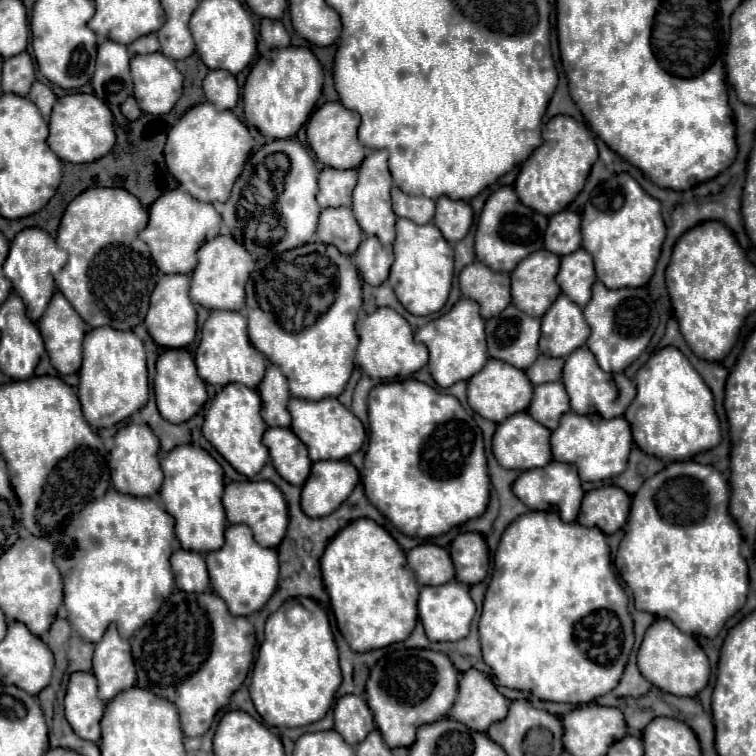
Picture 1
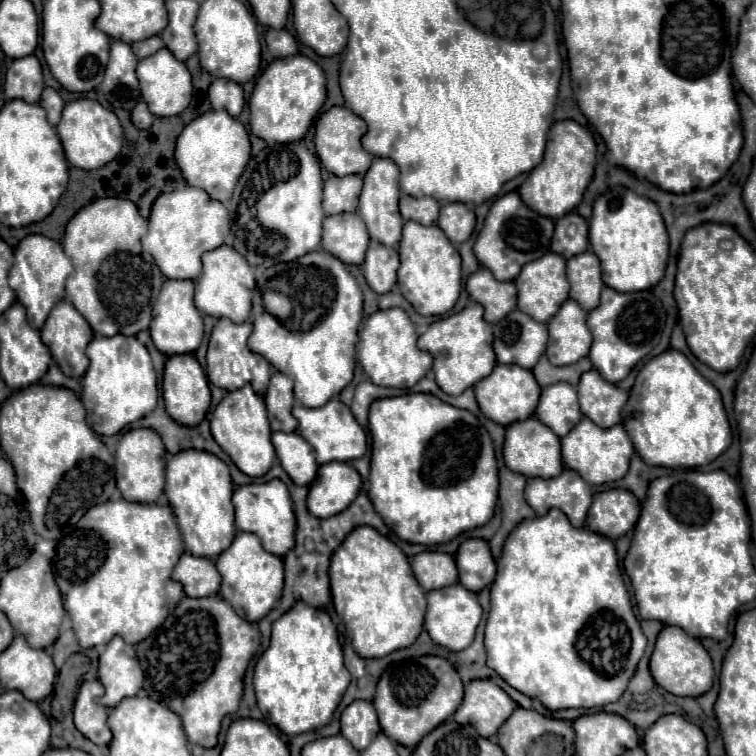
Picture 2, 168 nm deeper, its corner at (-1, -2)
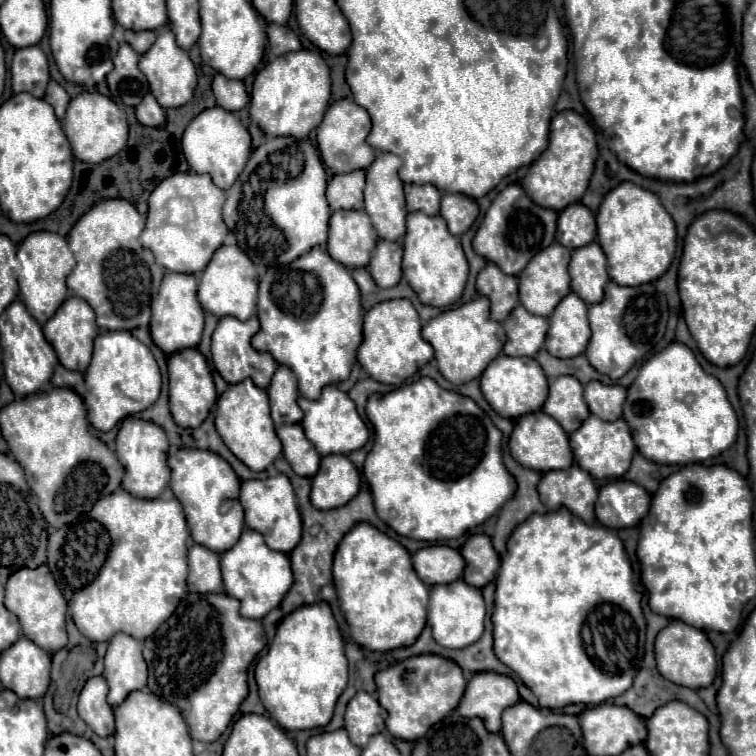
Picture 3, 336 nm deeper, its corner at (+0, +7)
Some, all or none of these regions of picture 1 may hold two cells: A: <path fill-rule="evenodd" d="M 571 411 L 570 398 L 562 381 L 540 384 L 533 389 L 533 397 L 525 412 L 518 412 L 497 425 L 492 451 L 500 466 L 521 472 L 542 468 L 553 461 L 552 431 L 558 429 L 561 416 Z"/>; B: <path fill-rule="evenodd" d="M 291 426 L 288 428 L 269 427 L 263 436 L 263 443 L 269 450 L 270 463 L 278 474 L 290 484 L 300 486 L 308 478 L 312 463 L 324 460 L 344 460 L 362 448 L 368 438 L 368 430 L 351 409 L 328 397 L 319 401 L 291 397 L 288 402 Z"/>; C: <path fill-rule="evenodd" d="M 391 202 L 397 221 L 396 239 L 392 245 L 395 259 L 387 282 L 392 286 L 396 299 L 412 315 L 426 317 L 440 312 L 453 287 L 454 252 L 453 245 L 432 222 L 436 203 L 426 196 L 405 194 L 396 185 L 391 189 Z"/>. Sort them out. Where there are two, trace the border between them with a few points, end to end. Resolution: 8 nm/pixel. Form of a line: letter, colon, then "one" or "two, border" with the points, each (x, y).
A: two, border (527, 411), (534, 419), (551, 431)
B: two, border (290, 427), (307, 448), (308, 457), (313, 462)
C: two, border (397, 217), (407, 217), (418, 224), (431, 222)

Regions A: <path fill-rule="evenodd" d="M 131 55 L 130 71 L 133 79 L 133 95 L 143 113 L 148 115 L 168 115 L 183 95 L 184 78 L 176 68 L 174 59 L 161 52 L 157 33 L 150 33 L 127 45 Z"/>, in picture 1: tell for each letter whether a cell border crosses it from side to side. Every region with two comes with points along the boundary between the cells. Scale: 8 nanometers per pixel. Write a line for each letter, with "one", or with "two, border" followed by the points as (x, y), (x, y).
A: two, border (160, 51), (145, 53), (131, 55)

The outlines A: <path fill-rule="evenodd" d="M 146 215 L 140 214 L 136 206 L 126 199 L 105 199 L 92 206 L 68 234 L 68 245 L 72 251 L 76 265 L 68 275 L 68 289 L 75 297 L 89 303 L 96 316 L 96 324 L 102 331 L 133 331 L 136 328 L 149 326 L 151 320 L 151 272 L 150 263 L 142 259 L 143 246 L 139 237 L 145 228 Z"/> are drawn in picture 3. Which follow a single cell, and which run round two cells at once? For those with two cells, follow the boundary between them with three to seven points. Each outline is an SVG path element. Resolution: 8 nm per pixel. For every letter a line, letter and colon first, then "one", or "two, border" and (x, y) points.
A: one

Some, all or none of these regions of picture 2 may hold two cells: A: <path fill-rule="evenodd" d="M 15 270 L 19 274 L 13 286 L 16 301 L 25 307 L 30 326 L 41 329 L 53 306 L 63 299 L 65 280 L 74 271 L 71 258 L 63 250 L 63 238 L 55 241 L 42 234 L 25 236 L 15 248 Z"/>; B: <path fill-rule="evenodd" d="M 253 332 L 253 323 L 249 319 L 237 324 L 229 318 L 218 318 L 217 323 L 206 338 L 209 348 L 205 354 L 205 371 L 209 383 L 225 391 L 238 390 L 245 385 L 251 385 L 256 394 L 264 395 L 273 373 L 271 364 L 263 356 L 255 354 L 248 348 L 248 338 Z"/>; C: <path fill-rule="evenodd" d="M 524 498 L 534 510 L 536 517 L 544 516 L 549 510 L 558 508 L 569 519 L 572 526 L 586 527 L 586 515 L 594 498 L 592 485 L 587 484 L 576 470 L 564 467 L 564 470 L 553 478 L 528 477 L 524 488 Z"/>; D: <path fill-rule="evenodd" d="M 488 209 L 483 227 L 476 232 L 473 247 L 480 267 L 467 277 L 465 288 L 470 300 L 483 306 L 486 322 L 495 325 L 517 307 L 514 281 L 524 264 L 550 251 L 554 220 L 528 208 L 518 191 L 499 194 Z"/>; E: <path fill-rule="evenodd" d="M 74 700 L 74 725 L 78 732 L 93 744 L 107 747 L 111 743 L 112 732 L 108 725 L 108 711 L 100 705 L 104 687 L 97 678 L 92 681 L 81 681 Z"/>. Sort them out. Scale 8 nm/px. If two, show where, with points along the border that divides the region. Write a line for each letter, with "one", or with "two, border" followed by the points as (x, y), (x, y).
A: one
B: one
C: one
D: two, border (480, 266), (486, 267), (499, 280), (513, 281)
E: one

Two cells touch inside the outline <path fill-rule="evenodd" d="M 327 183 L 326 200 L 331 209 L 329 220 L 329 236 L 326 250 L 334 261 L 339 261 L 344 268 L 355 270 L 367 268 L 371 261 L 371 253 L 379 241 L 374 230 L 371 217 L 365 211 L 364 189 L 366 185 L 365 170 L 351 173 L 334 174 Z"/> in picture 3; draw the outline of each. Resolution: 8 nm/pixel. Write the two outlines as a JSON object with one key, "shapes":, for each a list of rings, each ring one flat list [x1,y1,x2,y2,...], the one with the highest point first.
{"shapes":[[[365,170,334,174,327,183,326,200,331,212,338,210,365,210]],[[365,210,331,212,326,250,344,268,367,268,378,241,371,217]]]}

